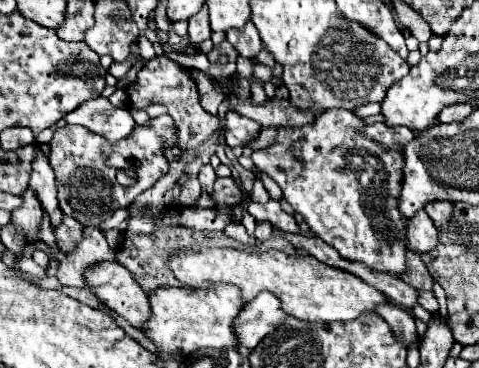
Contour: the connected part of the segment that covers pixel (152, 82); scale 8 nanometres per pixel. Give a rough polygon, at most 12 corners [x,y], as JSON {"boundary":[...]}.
{"boundary":[[157,56],[112,63],[124,85],[130,107],[164,105],[176,125],[176,147],[196,149],[220,129],[202,109],[188,69]]}

